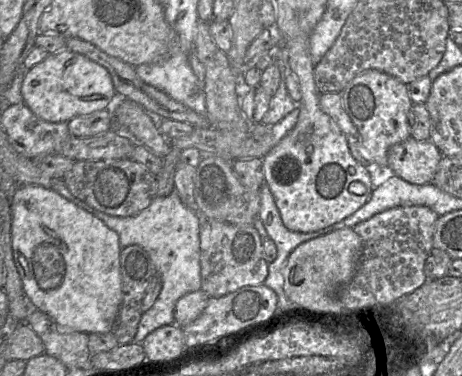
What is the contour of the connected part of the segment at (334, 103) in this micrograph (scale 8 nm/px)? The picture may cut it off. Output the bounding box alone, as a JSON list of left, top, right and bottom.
[319,93,370,167]

